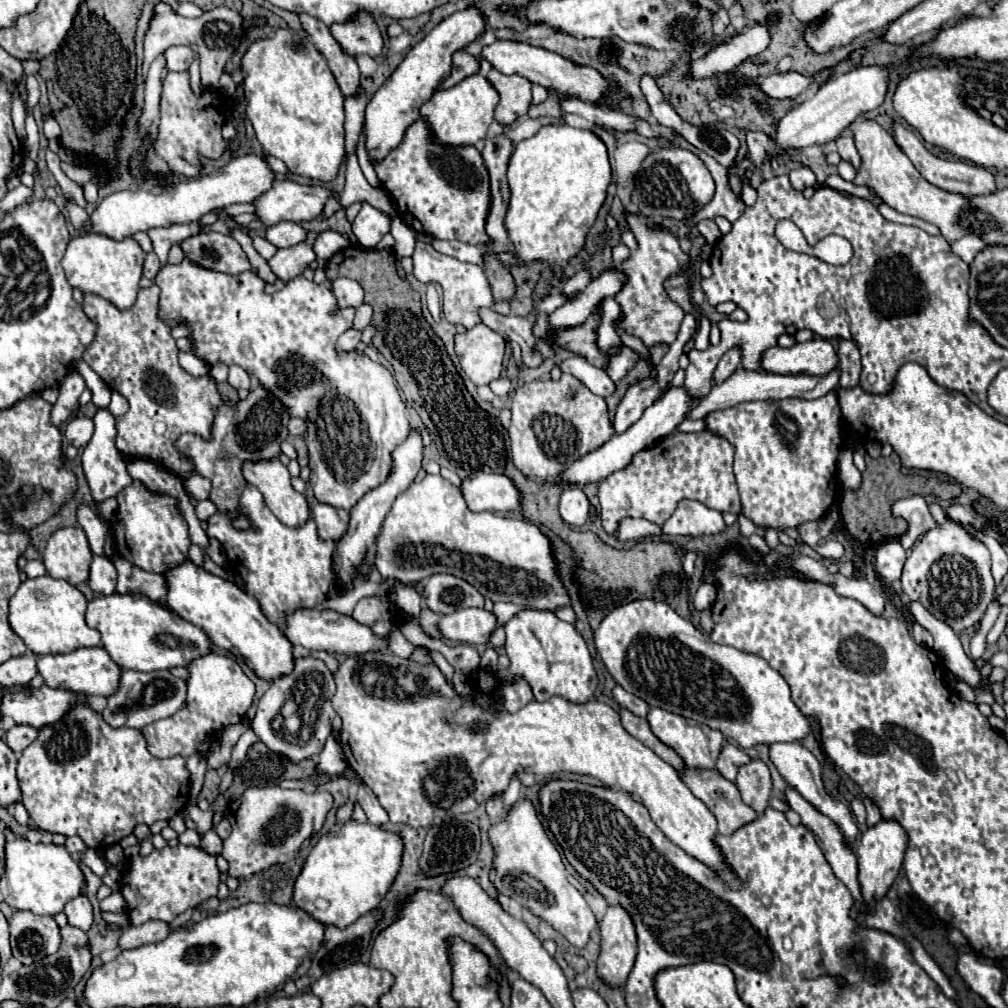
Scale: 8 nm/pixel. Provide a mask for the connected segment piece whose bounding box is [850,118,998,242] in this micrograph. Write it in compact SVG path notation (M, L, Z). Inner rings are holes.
M860 118L854 124L850 124L850 128L854 130L854 142L862 156L862 168L858 170L854 178L856 186L872 186L878 192L878 196L894 210L908 216L922 218L938 226L942 236L948 242L954 242L966 234L982 234L984 228L990 228L990 230L998 228L998 222L990 214L974 208L966 196L944 192L932 186L928 180L924 180L920 172L914 168L914 164L910 162L910 158L894 142L894 136L888 130L884 130L878 122ZM964 218L970 218L970 222L964 224Z

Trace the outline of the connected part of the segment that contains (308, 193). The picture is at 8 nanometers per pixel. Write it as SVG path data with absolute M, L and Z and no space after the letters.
M274 180L272 188L260 194L254 204L254 216L264 226L274 226L284 220L308 222L322 214L326 200L332 196L322 186L302 186L290 180Z

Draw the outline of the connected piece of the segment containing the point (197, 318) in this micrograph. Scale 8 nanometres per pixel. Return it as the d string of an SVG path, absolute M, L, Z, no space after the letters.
M184 260L180 266L166 264L154 282L162 290L160 314L170 324L184 320L186 326L192 328L194 354L210 366L216 362L224 362L226 366L242 366L250 376L256 376L264 388L272 388L272 392L276 392L276 396L280 396L280 400L284 400L288 406L292 406L292 384L310 384L306 390L310 416L306 442L312 470L310 486L316 500L350 510L368 490L384 482L384 456L388 456L388 420L400 420L400 416L406 416L406 406L392 374L382 364L372 362L368 356L356 350L346 354L334 350L334 336L346 332L352 326L356 312L354 308L334 312L336 298L332 292L326 286L306 280L304 276L290 280L286 294L264 294L266 282L254 272L228 276L200 268L188 260Z

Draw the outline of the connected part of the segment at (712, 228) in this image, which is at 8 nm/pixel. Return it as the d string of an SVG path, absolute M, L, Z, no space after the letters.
M702 220L702 222L698 224L698 232L706 238L706 242L708 242L710 246L714 246L716 240L722 236L722 232L720 232L718 226L714 224L714 220Z

